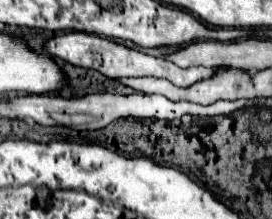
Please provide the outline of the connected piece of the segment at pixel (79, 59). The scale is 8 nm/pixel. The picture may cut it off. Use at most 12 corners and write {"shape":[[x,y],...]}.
{"shape":[[89,33],[55,35],[45,53],[115,77],[189,87],[215,69],[181,69]]}

